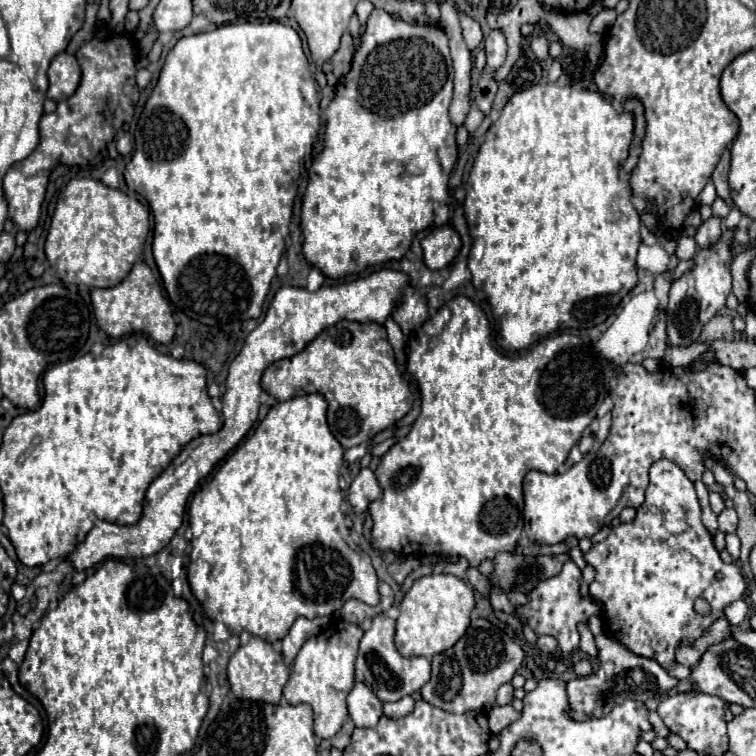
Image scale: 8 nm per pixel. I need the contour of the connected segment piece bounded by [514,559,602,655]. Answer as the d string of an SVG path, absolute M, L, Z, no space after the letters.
M568 559L556 577L544 579L544 583L538 583L528 593L528 603L518 605L514 611L516 617L522 619L524 623L528 623L536 635L556 637L564 655L578 651L578 645L580 645L578 623L588 623L588 619L592 615L602 617L600 603L590 599L590 597L580 595L580 581L582 581L582 571L576 567L576 563L572 559Z

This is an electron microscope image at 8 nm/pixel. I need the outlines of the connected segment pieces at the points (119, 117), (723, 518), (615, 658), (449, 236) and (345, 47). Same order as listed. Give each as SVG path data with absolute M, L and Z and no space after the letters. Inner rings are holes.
M114 35L106 41L92 39L80 47L76 59L82 69L82 81L76 93L70 99L60 101L54 113L42 115L38 147L26 159L14 163L4 175L4 197L8 201L8 217L20 231L26 233L32 231L40 219L40 209L50 179L48 173L60 163L88 163L114 139L122 123L132 119L134 107L138 103L140 91L134 81L136 47L130 39L122 35Z
M724 509L720 515L718 515L718 525L720 525L720 531L722 533L734 533L736 527L738 527L738 515L734 509Z
M605 633L596 636L598 647L598 662L600 669L588 677L578 677L574 681L568 681L568 701L570 701L570 715L574 719L586 719L586 717L602 717L610 713L610 709L626 699L646 701L646 699L660 699L664 697L678 681L666 673L664 667L660 667L654 659L646 659L640 655L632 655L622 643L616 643L616 639L608 637Z
M442 225L432 229L432 233L422 241L424 263L428 269L444 269L448 267L460 251L460 235L452 225Z
M344 33L342 35L342 43L340 43L340 49L330 59L332 73L338 79L344 77L350 71L350 63L352 63L352 49L350 47L352 47L352 37L350 37L350 33Z

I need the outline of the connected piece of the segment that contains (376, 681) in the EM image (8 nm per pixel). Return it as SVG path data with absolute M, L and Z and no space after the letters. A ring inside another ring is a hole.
M376 615L370 629L360 639L360 651L356 659L356 679L368 685L380 701L400 701L404 695L420 691L430 681L430 659L426 657L402 657L394 647L396 621L388 615Z

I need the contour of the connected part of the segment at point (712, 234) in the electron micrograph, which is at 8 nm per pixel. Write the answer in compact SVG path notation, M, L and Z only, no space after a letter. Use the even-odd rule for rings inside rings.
M710 217L710 219L706 219L700 227L698 227L698 231L696 231L696 235L694 235L694 239L696 239L696 243L698 243L698 247L700 249L704 249L704 247L710 247L712 243L716 243L718 239L720 239L720 235L722 235L722 229L720 229L720 217Z

